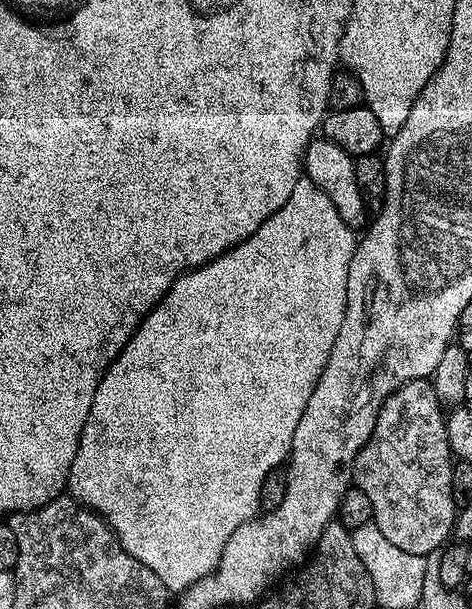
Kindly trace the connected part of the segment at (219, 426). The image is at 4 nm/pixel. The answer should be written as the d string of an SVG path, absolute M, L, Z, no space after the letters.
M294 199L284 201L284 205L276 209L276 213L272 213L272 217L268 217L268 221L264 221L264 225L260 225L252 237L240 241L240 245L228 249L203 267L185 271L170 286L165 297L139 323L128 345L124 345L122 352L102 374L88 421L84 421L84 429L80 433L76 457L72 457L69 494L81 506L95 511L114 530L120 545L124 545L124 549L128 549L128 553L132 553L140 565L148 565L148 569L152 569L152 573L164 581L167 591L171 593L186 591L193 583L213 573L224 553L224 545L228 545L228 537L232 537L240 525L259 514L258 502L264 477L289 460L296 425L300 425L300 417L304 417L308 397L312 397L312 389L316 389L316 381L320 381L320 373L324 373L324 365L328 365L328 353L332 353L336 333L340 333L340 324L344 322L344 309L348 301L348 265L356 246L355 232L334 207L295 205Z

